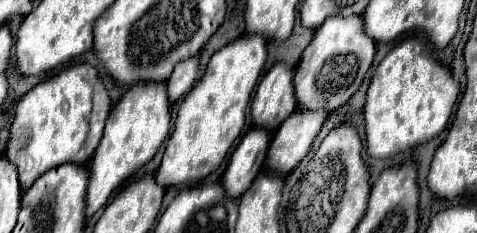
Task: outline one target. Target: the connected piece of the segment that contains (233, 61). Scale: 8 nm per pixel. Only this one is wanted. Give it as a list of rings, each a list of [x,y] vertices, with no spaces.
[[[242,36],[220,48],[208,62],[204,76],[190,90],[178,110],[174,132],[166,144],[156,182],[174,186],[182,182],[198,182],[214,172],[244,126],[244,114],[250,94],[260,78],[266,62],[266,38]]]

